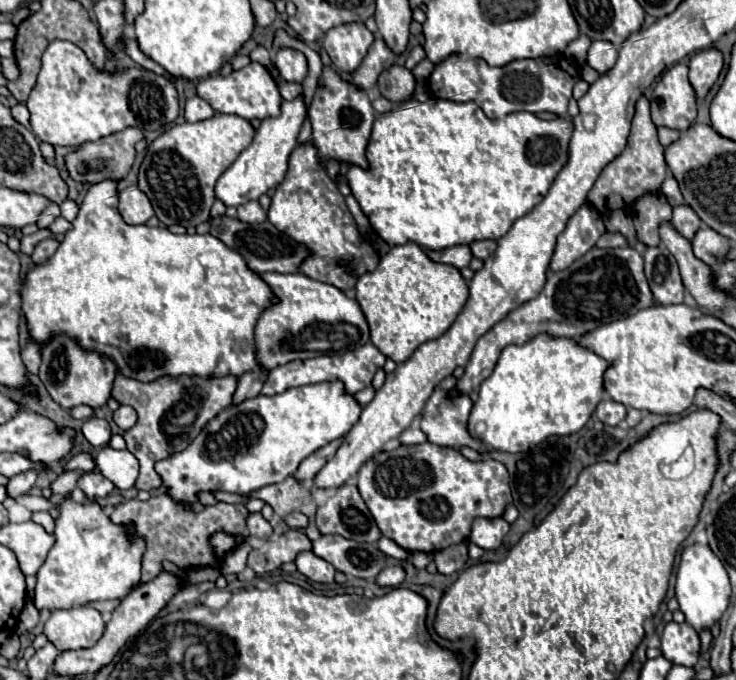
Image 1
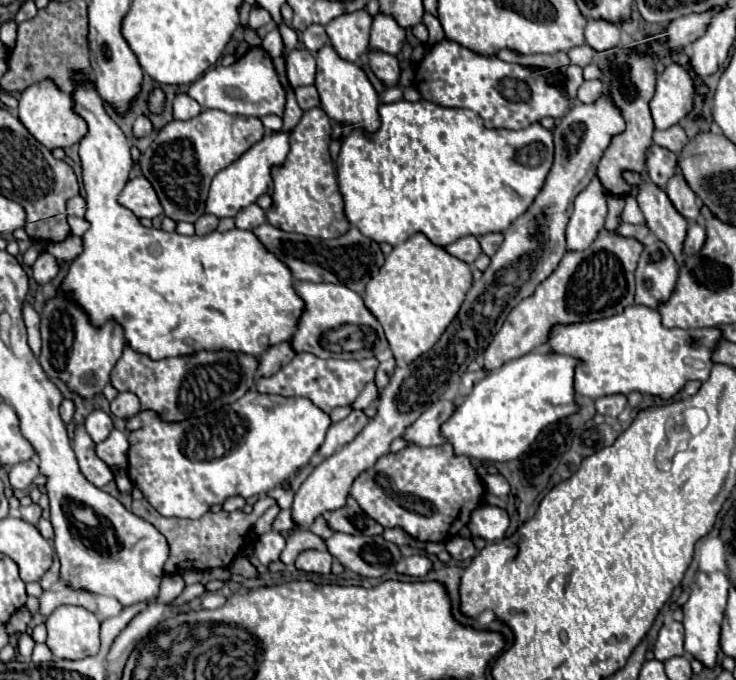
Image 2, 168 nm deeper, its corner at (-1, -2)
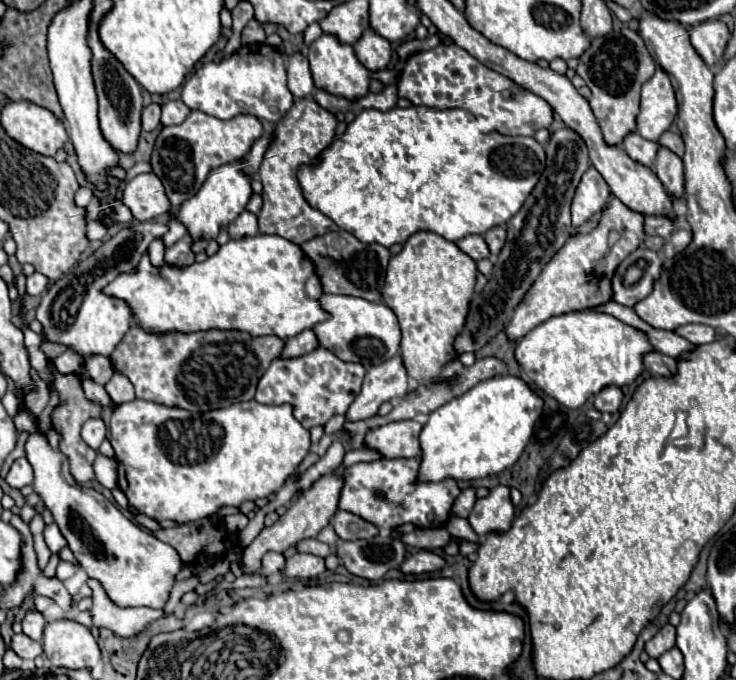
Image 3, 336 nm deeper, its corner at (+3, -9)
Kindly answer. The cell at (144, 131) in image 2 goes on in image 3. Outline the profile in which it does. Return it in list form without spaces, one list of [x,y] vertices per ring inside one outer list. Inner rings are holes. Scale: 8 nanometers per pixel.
[[[148,105],[142,111],[142,131],[154,131],[160,123],[160,105]]]

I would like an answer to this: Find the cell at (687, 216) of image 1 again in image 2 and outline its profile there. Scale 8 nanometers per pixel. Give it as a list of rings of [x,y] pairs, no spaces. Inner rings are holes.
[[[680,170],[668,180],[666,184],[666,194],[672,200],[672,204],[676,206],[676,210],[686,216],[688,220],[696,220],[700,214],[700,206],[696,200],[696,194],[692,192],[692,188],[688,186],[688,182],[684,180],[684,176],[680,174]]]

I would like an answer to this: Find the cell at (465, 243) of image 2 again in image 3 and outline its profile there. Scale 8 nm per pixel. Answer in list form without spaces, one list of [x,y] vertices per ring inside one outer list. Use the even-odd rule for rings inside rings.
[[[468,235],[468,237],[460,239],[460,241],[456,241],[456,245],[458,245],[460,251],[464,251],[464,253],[466,253],[468,257],[472,257],[474,261],[480,261],[480,259],[490,257],[488,245],[484,243],[484,239],[482,239],[480,235]]]

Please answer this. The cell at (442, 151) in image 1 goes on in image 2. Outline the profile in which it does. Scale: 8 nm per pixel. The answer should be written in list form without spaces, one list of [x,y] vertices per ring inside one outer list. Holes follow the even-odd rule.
[[[424,99],[380,104],[378,114],[380,128],[374,134],[364,128],[354,128],[344,140],[336,160],[344,214],[352,226],[376,242],[396,246],[406,242],[412,234],[422,232],[434,244],[448,246],[462,236],[504,232],[528,210],[552,166],[552,134],[540,124],[522,130],[488,130],[472,110],[444,108]]]

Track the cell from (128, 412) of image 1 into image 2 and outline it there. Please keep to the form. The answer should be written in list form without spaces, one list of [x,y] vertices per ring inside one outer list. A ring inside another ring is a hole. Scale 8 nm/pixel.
[[[118,392],[118,396],[110,402],[110,410],[118,418],[128,418],[128,414],[136,414],[136,410],[140,410],[140,400],[132,392]]]

